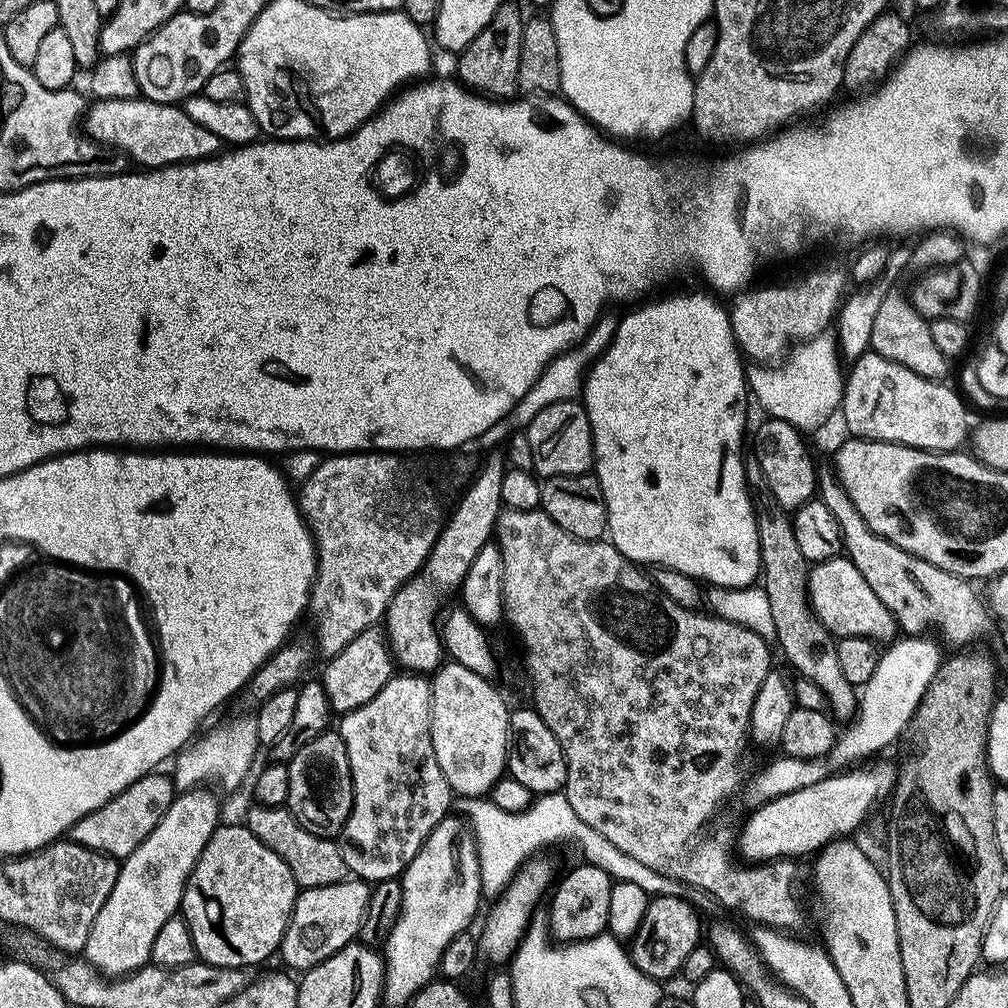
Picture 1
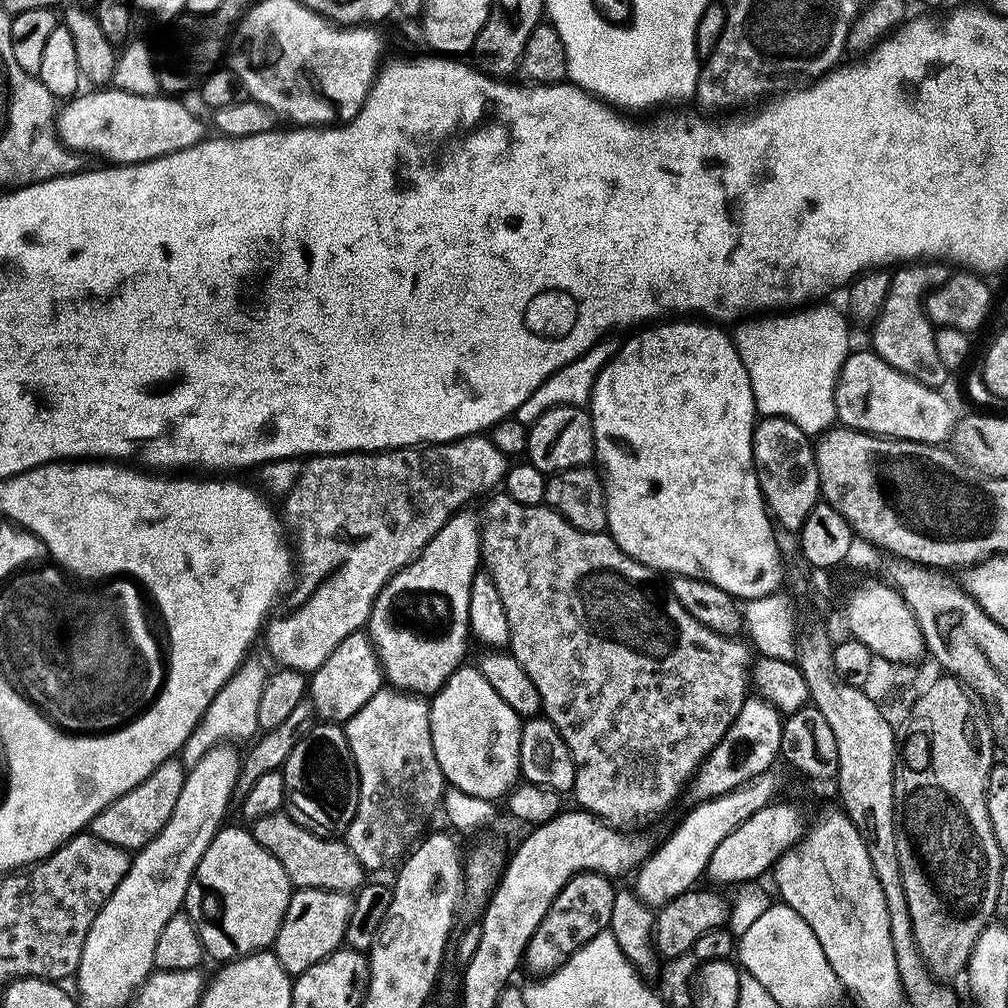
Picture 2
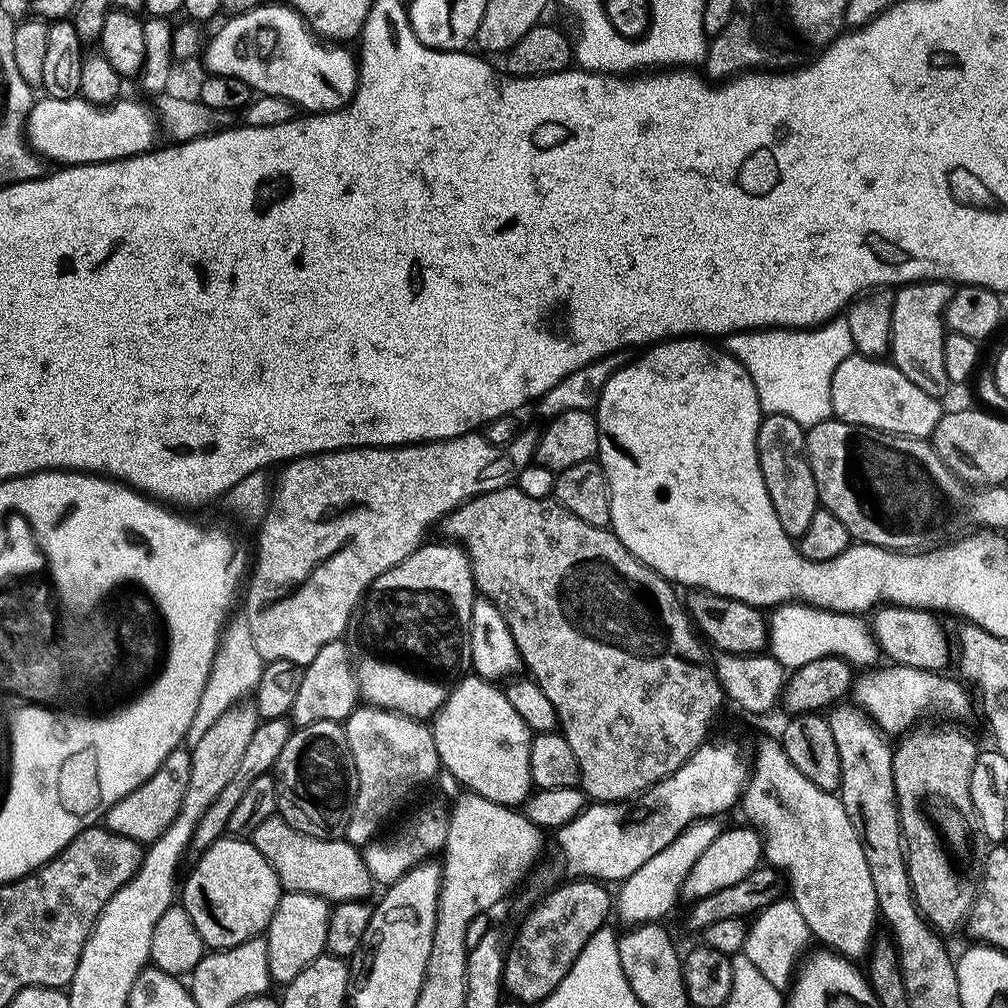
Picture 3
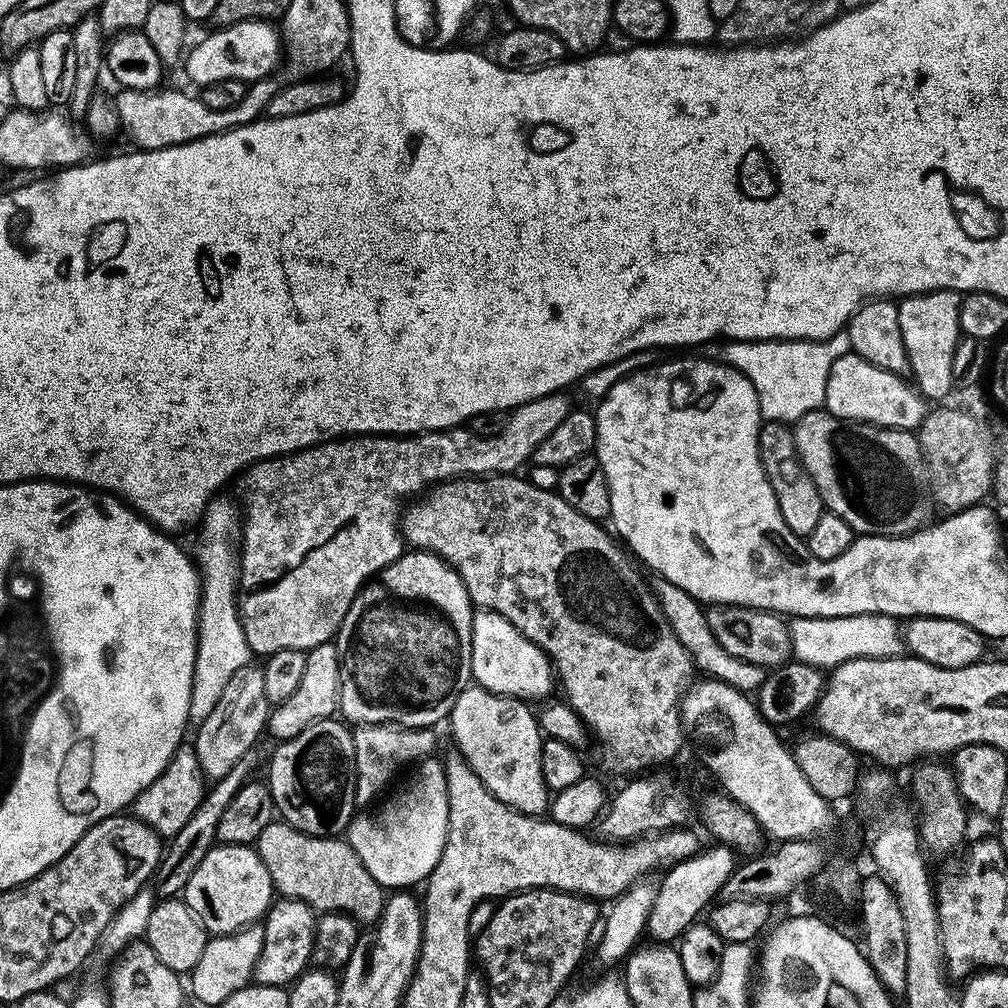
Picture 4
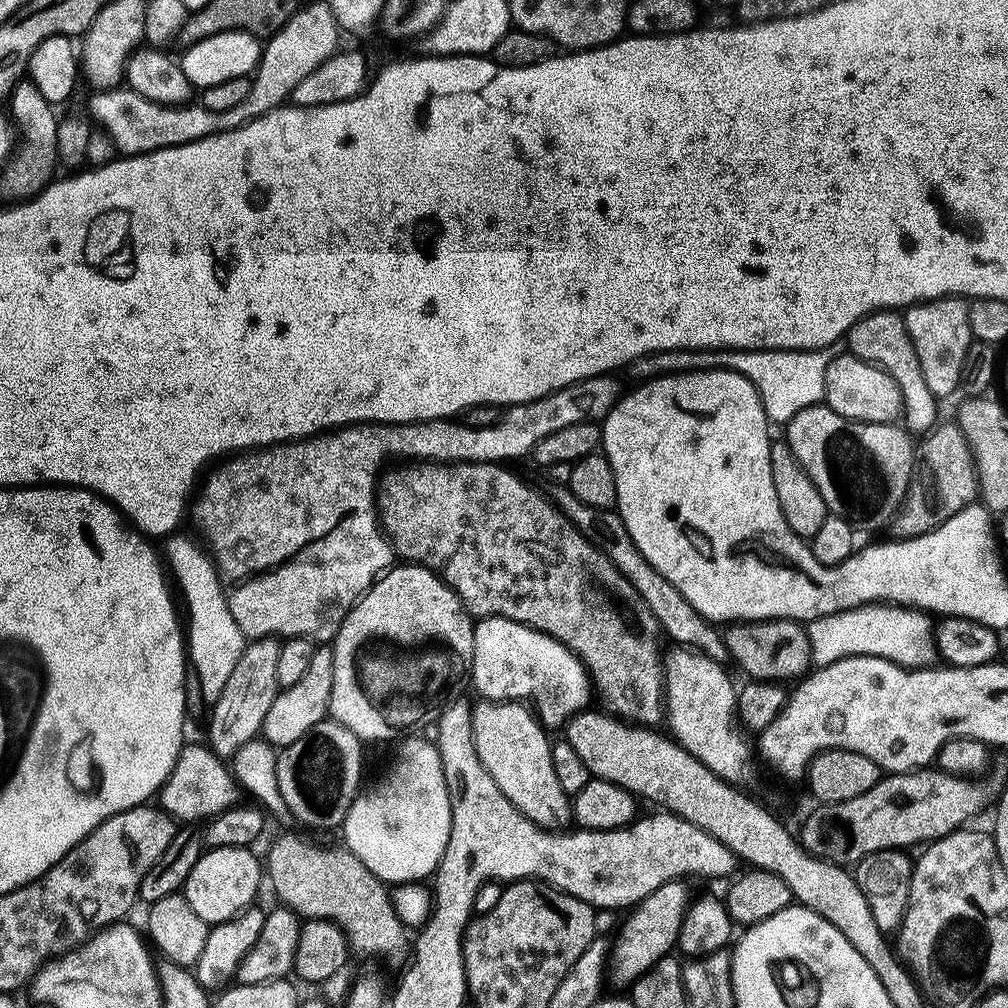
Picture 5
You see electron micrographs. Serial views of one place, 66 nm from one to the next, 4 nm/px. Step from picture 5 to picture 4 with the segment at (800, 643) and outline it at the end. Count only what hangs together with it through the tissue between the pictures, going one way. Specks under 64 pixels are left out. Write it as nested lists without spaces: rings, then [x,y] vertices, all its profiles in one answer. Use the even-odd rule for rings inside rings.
[[[713,605],[707,612],[707,622],[715,638],[734,658],[750,662],[765,670],[777,670],[791,661],[791,627],[783,617],[756,608]]]

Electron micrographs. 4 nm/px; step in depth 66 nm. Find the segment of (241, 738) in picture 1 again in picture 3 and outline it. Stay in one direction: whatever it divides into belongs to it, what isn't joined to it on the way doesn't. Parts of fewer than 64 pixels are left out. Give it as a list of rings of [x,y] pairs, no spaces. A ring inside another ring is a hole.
[[[233,619],[225,627],[223,637],[220,641],[220,648],[216,652],[216,661],[210,674],[210,682],[206,682],[206,690],[202,694],[202,702],[198,702],[198,714],[194,714],[194,722],[188,731],[187,743],[196,745],[210,734],[214,722],[222,718],[230,709],[237,704],[247,701],[255,693],[257,686],[262,682],[264,665],[266,661],[258,649],[254,646],[254,634],[250,634],[250,626],[247,619]]]

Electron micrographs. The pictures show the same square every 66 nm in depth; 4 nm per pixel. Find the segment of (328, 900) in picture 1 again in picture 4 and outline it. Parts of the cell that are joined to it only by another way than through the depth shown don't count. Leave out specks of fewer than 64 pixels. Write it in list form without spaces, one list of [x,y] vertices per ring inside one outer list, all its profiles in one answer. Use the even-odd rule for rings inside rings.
[[[281,899],[273,903],[263,925],[266,930],[266,946],[262,946],[262,958],[258,958],[255,983],[261,988],[287,989],[309,971],[313,963],[318,935],[317,913],[297,900]]]

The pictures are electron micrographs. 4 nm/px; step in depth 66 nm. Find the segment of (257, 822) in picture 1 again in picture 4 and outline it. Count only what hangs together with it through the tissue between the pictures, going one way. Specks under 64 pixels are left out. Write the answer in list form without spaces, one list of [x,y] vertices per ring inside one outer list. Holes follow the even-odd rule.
[[[277,822],[266,826],[258,851],[266,870],[270,870],[272,885],[285,900],[302,902],[317,914],[344,913],[360,926],[375,925],[384,913],[386,889],[362,866],[362,858],[343,839],[314,838]]]

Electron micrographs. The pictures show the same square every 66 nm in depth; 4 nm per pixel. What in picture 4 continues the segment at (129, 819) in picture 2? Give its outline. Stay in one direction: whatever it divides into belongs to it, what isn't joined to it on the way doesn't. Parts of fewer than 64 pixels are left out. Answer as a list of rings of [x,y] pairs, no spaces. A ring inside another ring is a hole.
[[[185,742],[173,754],[166,770],[150,787],[136,799],[134,815],[146,826],[150,826],[162,838],[177,836],[186,830],[186,822],[198,814],[206,795],[206,777],[200,769],[198,754],[191,743]]]

